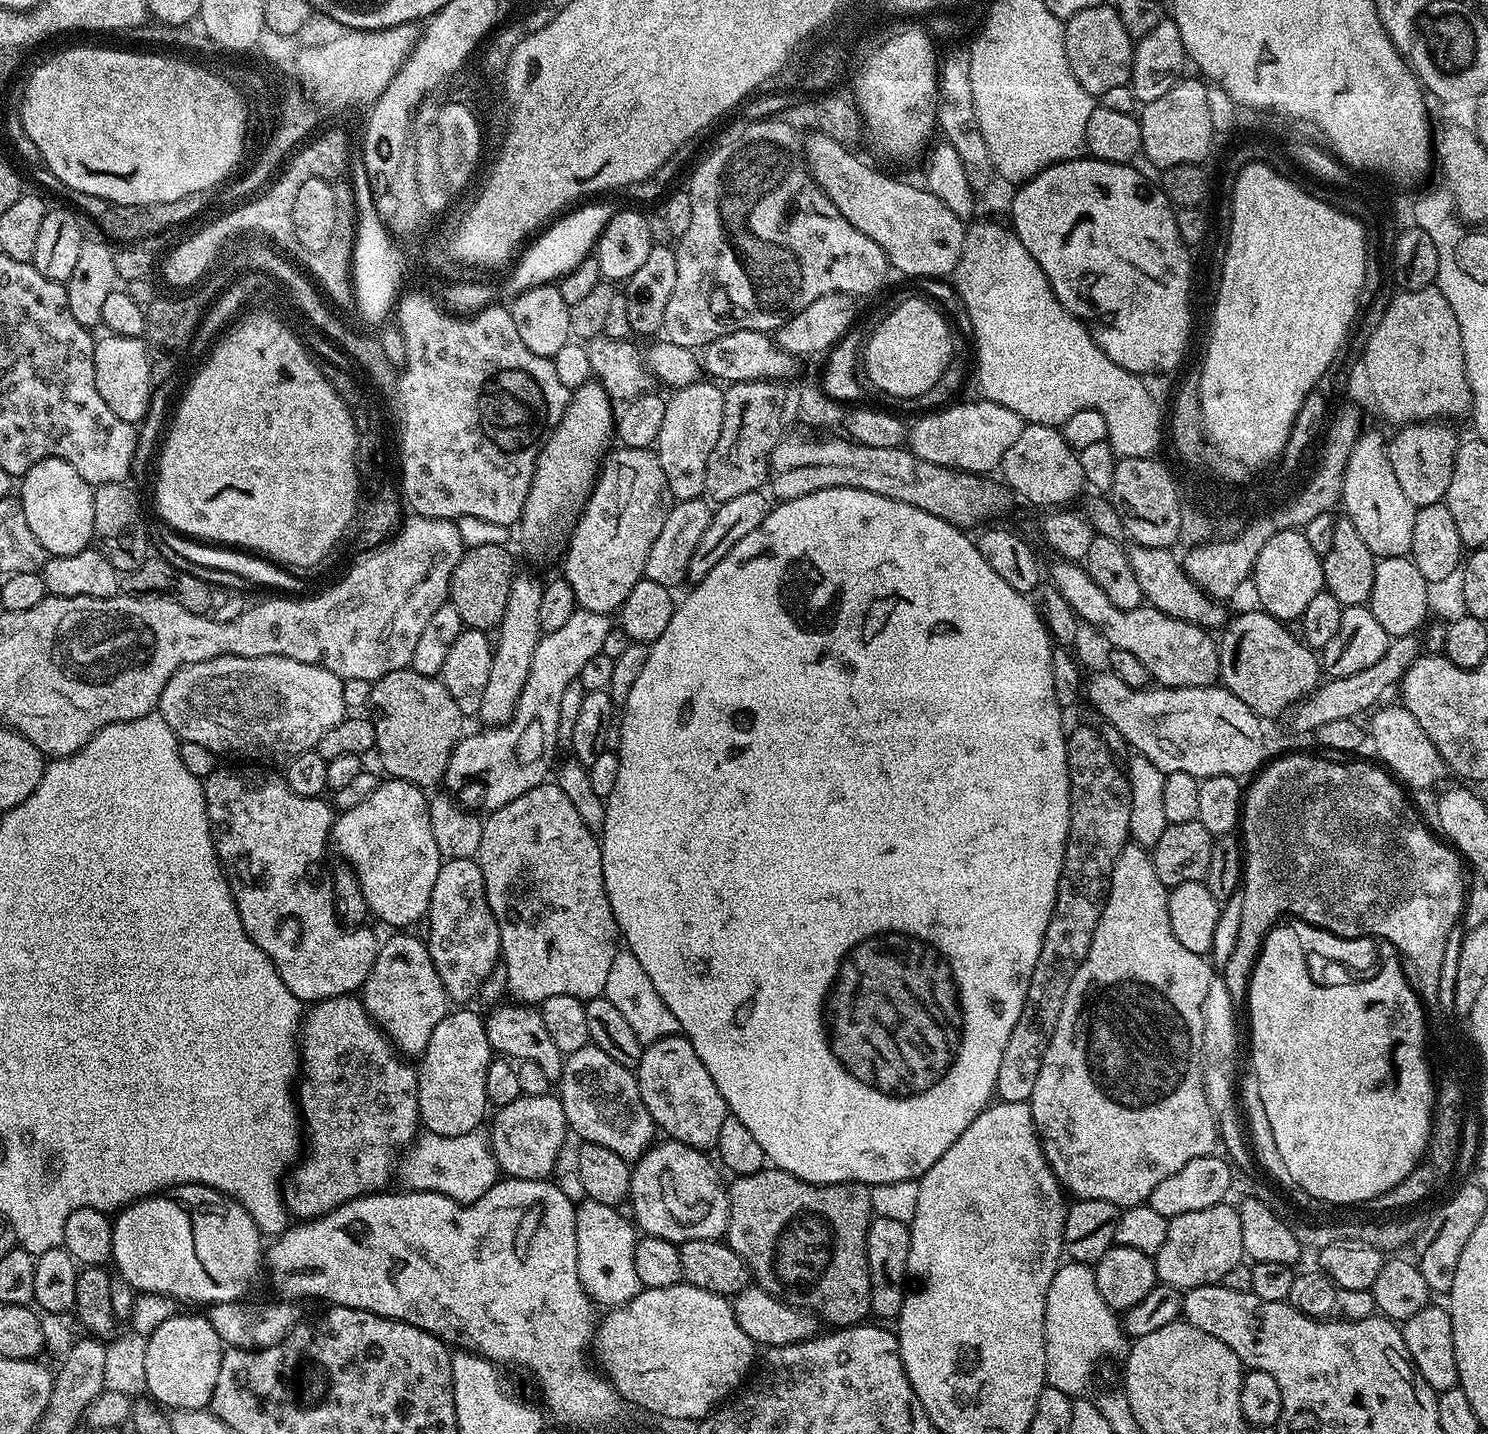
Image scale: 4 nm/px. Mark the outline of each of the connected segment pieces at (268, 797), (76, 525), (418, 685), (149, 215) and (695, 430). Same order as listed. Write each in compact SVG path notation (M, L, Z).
M264 766L236 767L240 768L217 767L203 785L216 853L224 865L246 934L274 962L290 994L302 1002L359 993L380 953L381 937L376 937L368 926L345 928L336 914L333 885L319 884L312 877L316 863L324 856L324 847L330 844L333 805L319 796L294 794L279 771L267 772Z
M46 458L38 462L19 481L18 499L26 514L34 538L42 542L48 556L69 556L78 554L93 543L94 530L94 488L87 484L62 458Z
M411 667L386 674L381 680L375 681L371 688L372 708L376 711L375 751L380 752L380 764L388 771L387 775L393 780L409 780L425 790L431 790L435 784L439 785L446 774L450 754L454 754L456 743L466 732L466 718L458 710L454 698L450 698L450 690L446 690L444 683L437 677L418 674Z
M72 192L70 198L73 200L71 203L85 217L88 215L105 232L103 235L109 241L117 240L115 242L117 245L132 246L137 242L151 241L151 236L156 236L159 232L166 231L167 228L176 228L179 224L194 219L207 206L210 196L208 192L195 192L186 194L186 198L178 198L174 202L154 202L153 204L119 204L110 202L106 198L98 198L94 194L82 194L81 192Z
M697 382L677 388L666 400L666 414L662 421L662 430L654 451L666 474L668 489L673 501L699 500L705 495L706 462L710 462L710 450L718 442L722 430L722 406L724 405L724 388L719 383Z

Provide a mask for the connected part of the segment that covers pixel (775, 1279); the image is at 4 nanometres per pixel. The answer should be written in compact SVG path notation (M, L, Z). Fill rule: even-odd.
M765 1166L759 1172L749 1176L736 1176L733 1184L727 1185L728 1189L728 1231L726 1233L726 1242L738 1254L738 1258L744 1260L748 1267L751 1279L755 1287L766 1290L772 1296L783 1297L784 1284L792 1291L790 1300L795 1307L801 1310L807 1310L815 1314L821 1321L824 1320L828 1326L836 1328L850 1328L854 1324L859 1324L871 1313L870 1306L870 1274L868 1273L868 1255L866 1254L866 1234L868 1233L868 1224L874 1219L874 1213L870 1206L869 1185L866 1184L811 1184L805 1180L799 1180L794 1174L784 1172L781 1168Z

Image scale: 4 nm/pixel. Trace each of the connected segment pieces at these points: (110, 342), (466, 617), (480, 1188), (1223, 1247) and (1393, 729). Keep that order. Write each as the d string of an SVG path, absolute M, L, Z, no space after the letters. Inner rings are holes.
M104 334L104 337L97 339L94 343L94 382L98 386L98 394L102 394L102 399L106 401L106 406L118 414L126 422L139 425L140 419L148 412L148 407L152 404L152 364L148 361L148 349L143 339L134 336L113 336Z
M504 544L474 546L468 548L458 566L454 566L448 587L448 600L454 610L458 610L465 628L476 628L480 632L499 629L502 614L506 614L506 598L510 598L514 575L512 556L506 549Z
M484 1130L461 1136L443 1136L425 1131L403 1153L398 1165L398 1180L413 1192L437 1192L460 1204L473 1204L496 1185L498 1165L492 1153L489 1133Z
M1231 1203L1215 1204L1194 1214L1178 1214L1168 1221L1162 1250L1156 1255L1156 1279L1181 1290L1218 1284L1245 1259L1240 1213Z
M1399 703L1387 704L1377 707L1371 713L1373 716L1370 744L1376 747L1377 758L1375 759L1401 785L1409 784L1412 788L1434 787L1443 778L1444 772L1446 773L1444 759L1440 757L1440 752L1434 746L1434 742L1430 742L1430 738L1424 733L1422 726L1418 726L1418 718L1414 718L1410 710L1406 710Z

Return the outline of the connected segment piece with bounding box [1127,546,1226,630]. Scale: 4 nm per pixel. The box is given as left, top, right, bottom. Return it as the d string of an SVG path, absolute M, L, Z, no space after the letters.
M1132 546L1127 549L1127 554L1130 566L1134 570L1134 578L1138 578L1138 586L1142 586L1144 599L1151 607L1165 612L1175 620L1199 624L1201 628L1209 630L1219 629L1225 623L1226 615L1224 616L1223 610L1220 609L1223 607L1188 577L1181 561L1175 560L1169 549Z

